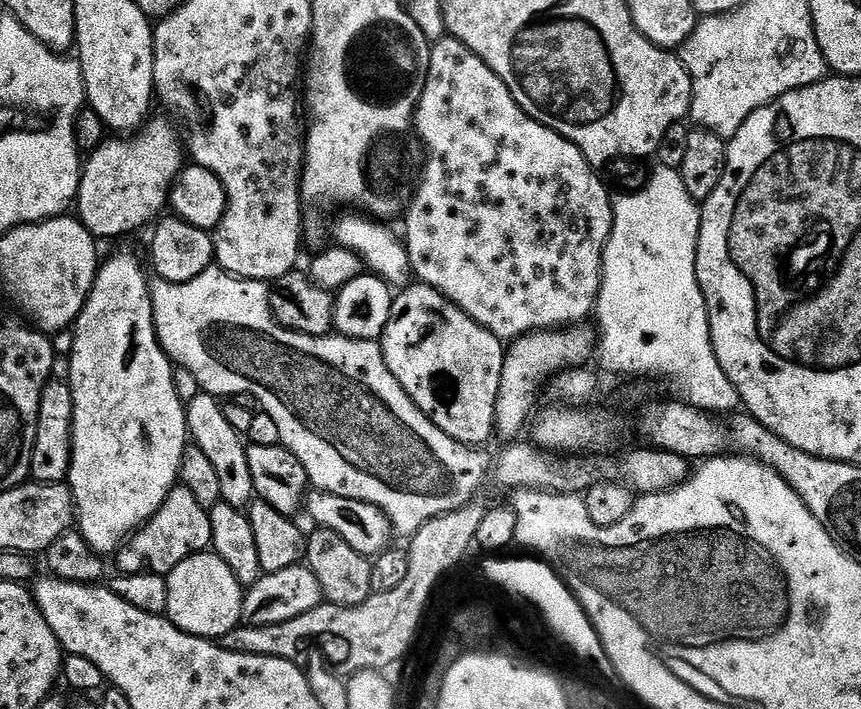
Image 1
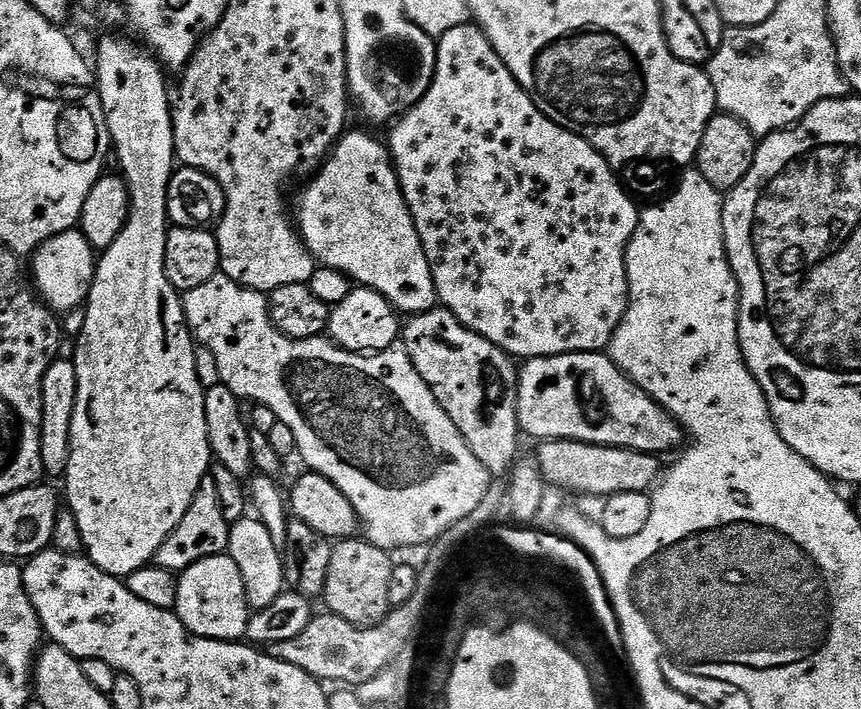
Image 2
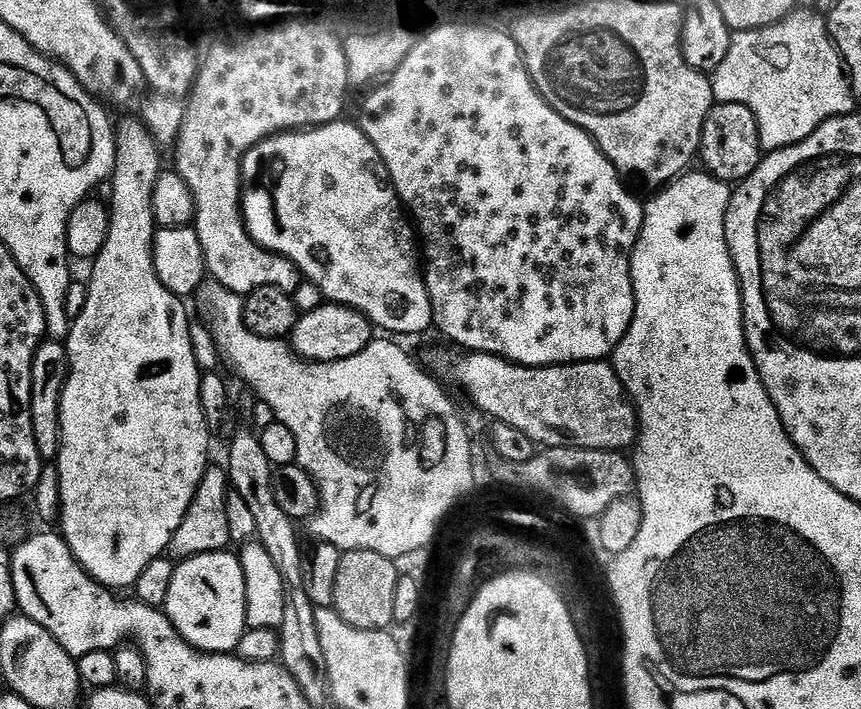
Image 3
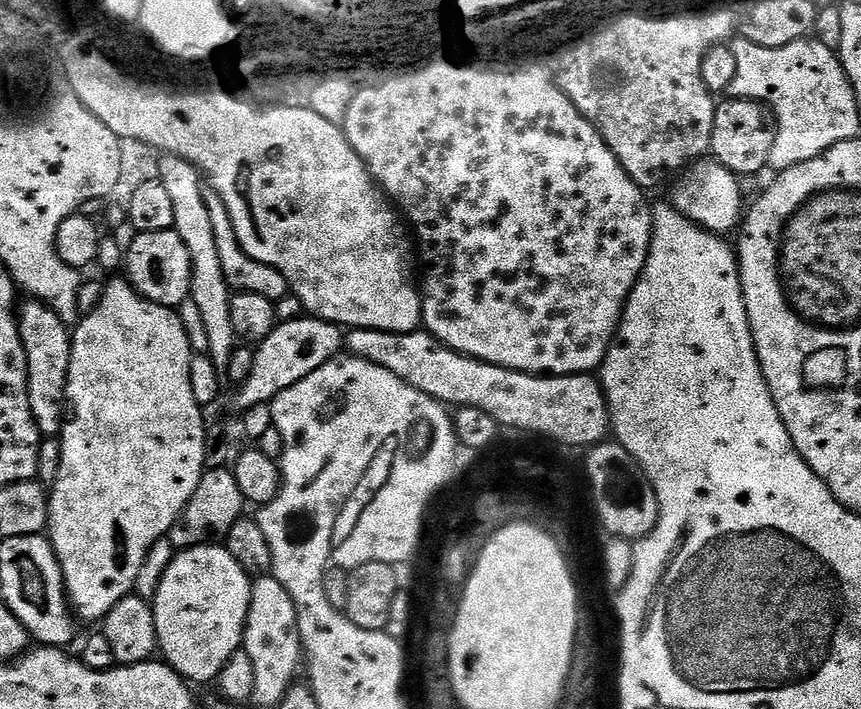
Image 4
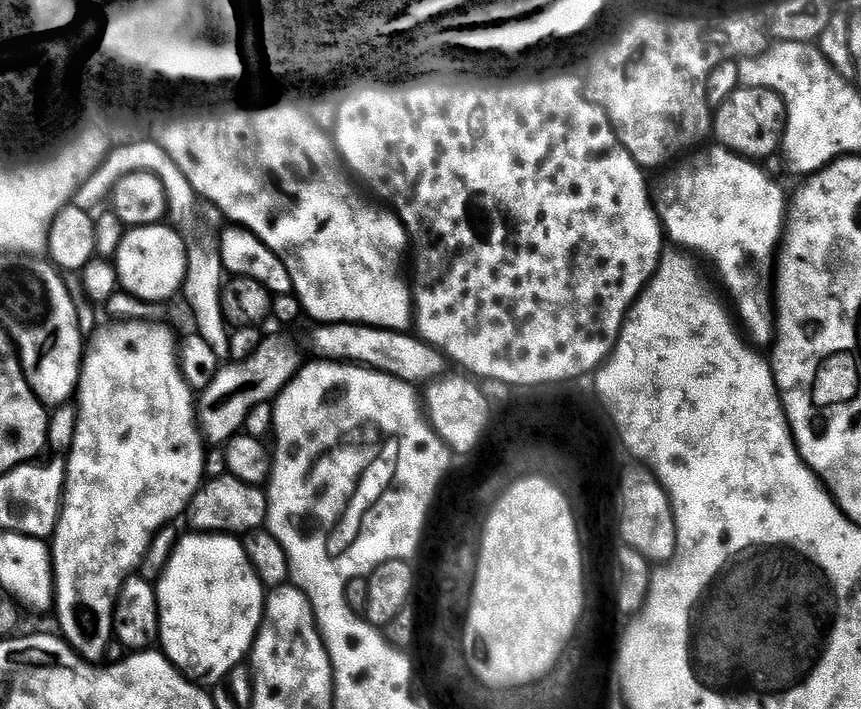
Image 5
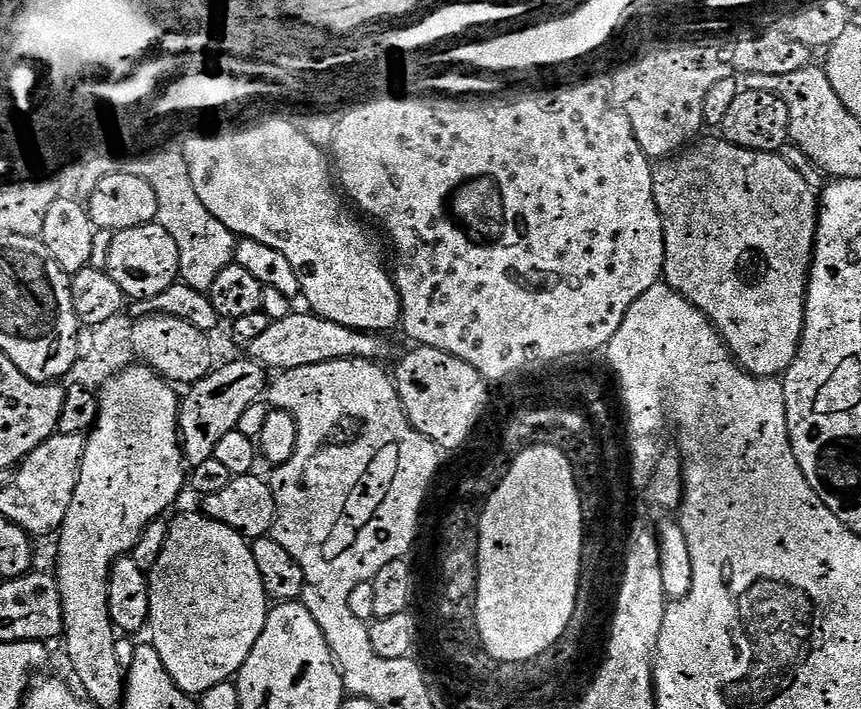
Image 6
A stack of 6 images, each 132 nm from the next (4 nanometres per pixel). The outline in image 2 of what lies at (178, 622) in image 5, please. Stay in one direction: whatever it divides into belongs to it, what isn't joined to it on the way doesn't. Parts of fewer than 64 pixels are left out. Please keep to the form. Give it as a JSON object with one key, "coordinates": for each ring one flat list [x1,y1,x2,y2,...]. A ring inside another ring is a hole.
{"coordinates":[[227,554,211,556,185,572,175,581,174,611,193,637,201,640,240,642,245,639,250,612,244,599,244,583]]}

